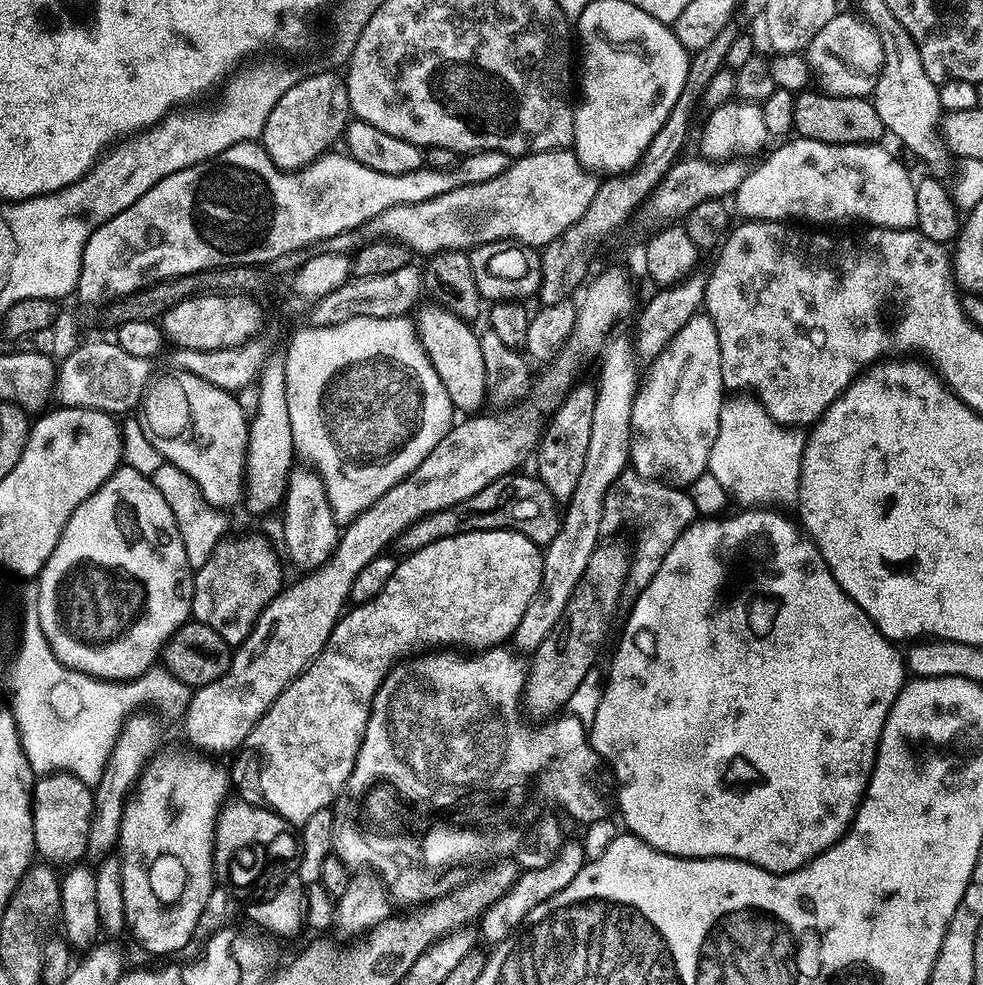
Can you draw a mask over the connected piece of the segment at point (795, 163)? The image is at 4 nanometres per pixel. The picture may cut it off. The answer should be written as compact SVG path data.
M792 138L789 144L784 144L781 148L776 148L760 165L753 167L748 173L748 177L742 182L742 186L738 186L738 190L734 194L736 200L736 208L741 212L741 217L750 220L779 220L788 222L792 219L796 222L804 222L800 220L817 220L817 225L824 226L827 220L865 220L865 225L875 226L878 228L916 228L916 219L918 218L918 204L916 202L916 185L914 176L904 169L904 164L900 160L895 160L886 149L880 148L879 143L874 144L827 144L826 142L818 142L817 140L802 140Z

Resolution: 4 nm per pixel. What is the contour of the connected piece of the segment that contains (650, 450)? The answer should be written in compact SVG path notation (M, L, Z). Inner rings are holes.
M707 314L690 318L649 364L632 403L630 464L647 480L687 486L708 471L710 450L714 438L718 438L720 412L726 403L722 354L714 322Z

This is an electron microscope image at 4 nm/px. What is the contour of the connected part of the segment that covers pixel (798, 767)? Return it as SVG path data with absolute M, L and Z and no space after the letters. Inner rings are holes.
M740 510L740 513L738 513L738 514L737 514L737 516L728 516L728 515L725 515L725 516L724 516L724 517L723 517L723 518L700 518L700 519L697 519L697 520L696 520L696 521L695 521L695 522L693 522L693 523L692 523L692 524L691 524L691 525L690 525L690 526L689 526L689 528L688 528L688 529L687 529L687 530L685 530L685 531L684 531L684 532L683 532L683 533L682 533L682 534L681 534L681 535L680 535L680 537L679 537L679 538L678 538L678 542L674 542L674 546L670 546L670 554L666 554L666 558L662 558L662 566L658 566L658 574L654 574L654 578L653 578L653 579L652 579L652 580L651 580L651 581L650 581L650 582L649 582L649 583L648 583L648 584L647 584L647 586L645 586L645 588L644 588L644 589L643 589L643 590L641 590L641 592L640 592L640 595L639 595L639 596L637 596L637 597L635 597L635 599L633 599L633 600L632 600L632 601L631 601L631 603L632 603L632 613L630 613L630 614L629 614L629 616L628 616L628 621L626 621L626 622L625 622L625 624L624 624L624 633L622 633L622 634L621 634L621 636L620 636L620 645L618 645L618 646L617 646L617 648L616 648L616 653L614 653L614 654L613 654L613 656L612 656L612 665L610 665L610 666L609 666L609 668L608 668L608 676L607 676L607 672L606 672L606 679L605 679L605 680L604 680L604 681L603 681L603 685L604 685L604 693L603 693L603 694L602 694L602 698L601 698L601 699L600 699L600 701L599 701L599 702L598 702L598 714L594 714L594 722L593 722L593 723L592 723L592 725L590 725L590 743L591 743L591 746L592 746L592 748L593 748L593 749L594 749L594 750L595 750L595 751L596 751L596 752L597 752L597 753L598 753L598 755L599 755L599 756L600 756L600 757L601 757L601 759L602 759L602 760L603 760L603 761L604 761L604 763L605 763L605 765L607 765L607 767L608 767L608 768L609 768L609 769L610 769L610 772L611 772L611 775L612 775L612 776L613 776L613 777L614 777L614 775L616 775L616 780L617 780L617 782L618 782L618 783L620 783L620 812L621 812L621 814L622 814L622 815L624 815L624 824L625 824L625 826L626 826L626 827L628 827L628 828L625 828L625 829L627 829L627 831L628 831L628 832L629 832L629 833L631 833L631 835L634 835L634 836L637 836L637 837L638 837L638 839L640 839L640 840L645 840L645 842L647 842L647 843L648 843L648 844L649 844L649 845L650 845L650 847L652 847L652 848L657 848L657 849L658 849L658 850L659 850L659 851L660 851L660 852L668 852L668 853L669 853L669 854L671 854L671 855L672 855L672 856L686 856L686 857L689 857L689 858L727 858L727 859L730 859L730 860L745 860L745 861L746 861L746 862L747 862L747 864L753 864L753 865L754 865L754 866L758 866L758 867L759 867L759 868L761 868L761 869L762 869L762 870L766 870L766 871L767 871L767 872L775 872L775 873L777 873L777 874L779 874L779 873L782 873L782 872L793 872L793 871L794 871L794 870L798 870L798 869L799 869L799 868L803 868L803 867L804 867L804 865L806 865L806 864L808 864L808 863L810 863L810 861L811 861L811 860L813 860L813 859L814 859L814 858L815 858L815 856L820 856L820 855L822 855L822 853L824 853L824 851L825 851L825 850L827 850L827 849L828 849L828 848L830 848L830 847L832 847L832 845L833 845L833 844L837 844L837 842L839 842L839 840L840 840L840 837L841 837L841 836L843 836L843 835L844 835L844 833L845 833L845 832L847 832L847 830L848 830L848 825L849 825L849 824L851 824L851 822L852 822L852 820L853 820L853 818L855 818L855 817L856 817L856 808L857 808L857 807L858 807L858 805L859 805L859 804L860 804L860 799L862 799L862 797L864 797L864 791L866 791L866 790L867 790L867 789L868 789L868 783L869 783L869 782L870 782L870 778L871 778L871 777L872 777L872 767L873 767L873 766L874 766L874 762L875 762L875 761L876 761L876 748L877 748L877 747L878 747L878 746L879 746L879 744L880 744L880 735L881 735L881 734L882 734L882 730L883 730L883 729L884 729L884 727L885 727L885 726L886 726L886 722L887 722L887 721L888 721L888 715L889 715L889 714L890 714L890 713L892 713L892 707L893 707L893 706L894 706L894 702L895 702L895 701L896 701L896 699L897 699L897 698L898 698L898 696L899 696L899 694L900 694L900 692L901 692L901 691L903 691L903 689L904 689L904 687L905 687L905 685L906 685L906 678L904 678L904 676L905 676L905 677L906 677L906 660L905 660L905 657L904 657L904 656L903 656L903 655L902 655L902 652L899 652L899 650L898 650L898 649L896 649L896 648L899 648L899 647L897 647L897 645L896 645L896 644L895 644L895 643L893 643L893 641L891 641L891 640L888 640L888 639L886 639L886 637L885 637L885 636L883 636L883 635L882 635L882 633L880 633L880 631L879 631L879 630L878 630L878 626L874 626L874 622L873 622L873 621L872 621L872 620L871 620L871 619L870 619L870 617L869 617L869 616L867 616L867 614L866 614L866 613L864 613L864 611L862 611L862 609L861 609L861 608L860 608L860 607L858 607L858 605L856 605L856 603L854 603L854 602L853 602L853 601L852 601L852 600L851 600L851 599L850 599L850 597L848 597L848 595L847 595L847 594L846 594L846 593L845 593L845 592L844 592L844 591L843 591L843 590L842 590L842 586L838 586L838 582L837 582L837 581L836 581L836 579L835 579L835 578L834 578L834 574L830 574L830 570L829 570L829 569L828 569L828 567L827 567L827 566L826 566L826 562L825 562L825 561L824 561L824 559L823 559L823 558L822 558L822 554L821 554L821 553L820 553L820 551L819 551L819 550L818 550L818 549L817 549L817 548L816 548L816 546L815 546L815 544L813 544L813 543L812 543L812 541L811 541L811 539L809 539L809 537L808 537L808 536L807 536L807 535L805 535L805 533L804 533L804 532L803 532L803 531L801 531L801 529L800 529L800 528L799 528L799 527L797 527L797 525L796 525L796 524L795 524L795 523L793 523L793 524L794 524L794 525L792 525L792 524L791 524L791 522L790 522L790 521L788 521L788 520L787 520L787 518L786 518L786 517L784 517L784 516L779 516L779 514L778 514L778 513L776 513L776 512L766 512L766 511L770 511L770 510Z

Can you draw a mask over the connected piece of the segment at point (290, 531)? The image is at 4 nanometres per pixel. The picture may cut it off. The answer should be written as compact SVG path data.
M311 466L293 467L288 475L288 487L284 492L282 511L284 510L284 548L288 556L300 567L300 570L311 570L325 564L330 554L336 549L340 538L330 502L326 498L326 486L322 478Z

